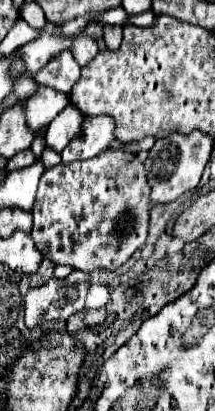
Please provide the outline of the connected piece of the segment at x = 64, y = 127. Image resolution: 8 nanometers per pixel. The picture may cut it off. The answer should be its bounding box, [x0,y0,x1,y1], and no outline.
[46,104,84,152]

